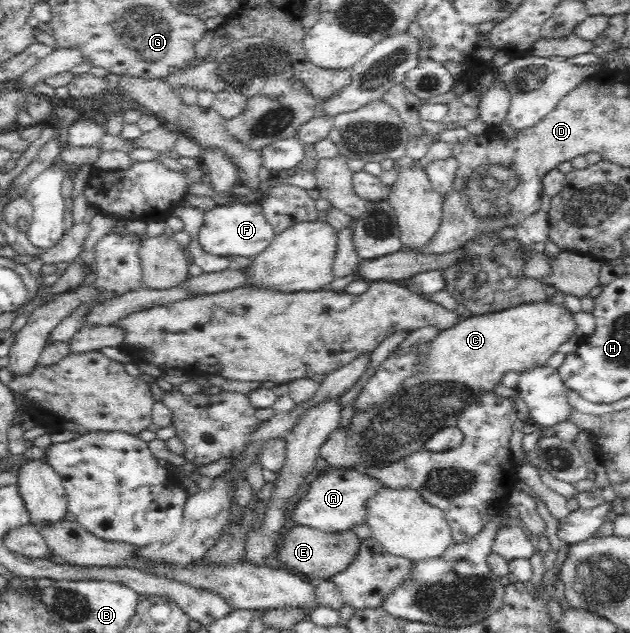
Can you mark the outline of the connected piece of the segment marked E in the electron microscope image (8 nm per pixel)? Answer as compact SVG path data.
M293 526L277 548L273 562L287 571L297 575L303 574L311 579L328 580L331 575L345 571L359 551L360 540L350 530L337 534L325 534L309 527Z

